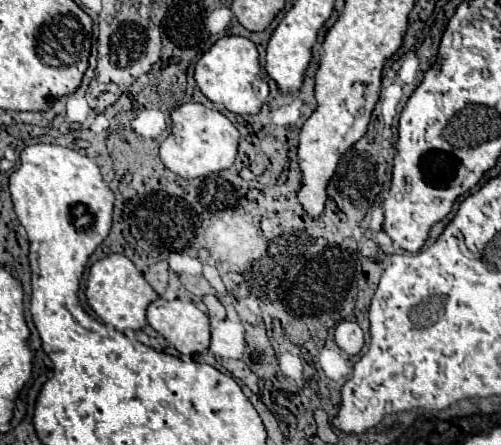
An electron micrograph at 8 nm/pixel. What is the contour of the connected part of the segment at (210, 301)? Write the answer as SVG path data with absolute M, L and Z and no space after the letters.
M206 294L206 296L202 296L202 302L204 302L204 306L208 308L208 314L210 316L216 316L216 318L226 318L226 310L224 310L224 306L220 304L220 300L216 298L216 296L212 296L212 294Z

